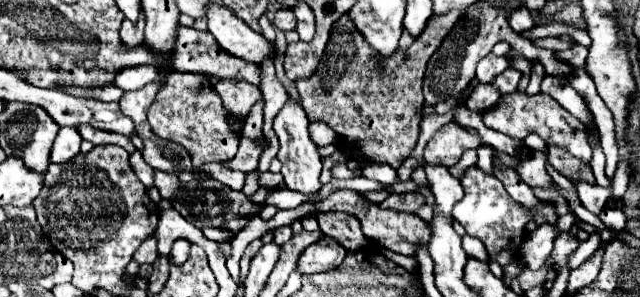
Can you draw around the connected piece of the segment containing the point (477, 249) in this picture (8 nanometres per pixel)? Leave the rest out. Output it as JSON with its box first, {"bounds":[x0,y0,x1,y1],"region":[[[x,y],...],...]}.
{"bounds":[462,235,488,263],"region":[[[464,235],[464,237],[462,237],[462,245],[464,245],[464,251],[466,251],[468,257],[474,257],[474,259],[478,259],[478,261],[486,261],[486,263],[488,263],[486,247],[484,247],[478,239],[474,239],[474,237],[470,237],[470,235]]]}

